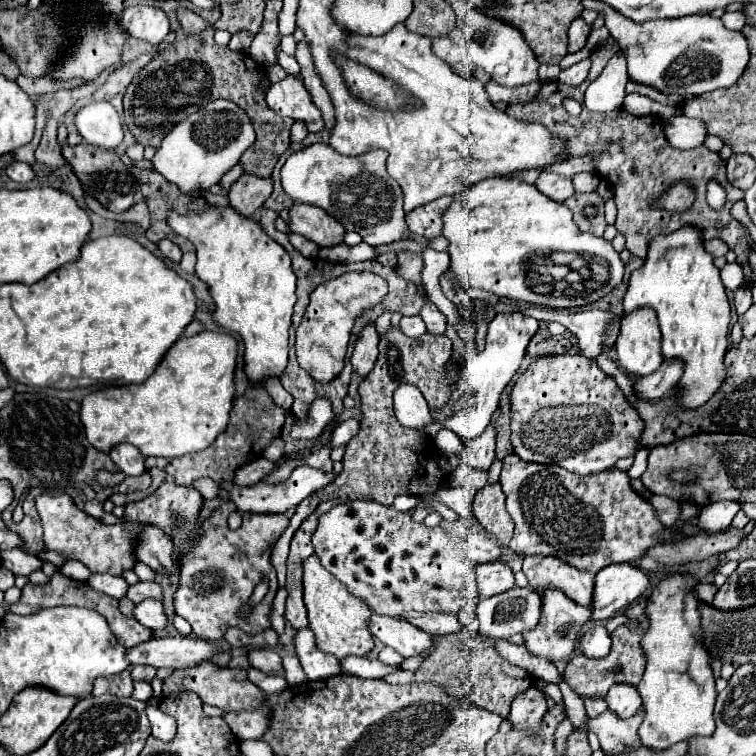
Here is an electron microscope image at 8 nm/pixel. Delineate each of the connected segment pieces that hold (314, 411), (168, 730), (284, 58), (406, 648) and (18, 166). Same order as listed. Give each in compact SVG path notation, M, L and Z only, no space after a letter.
M316 399L310 405L310 411L306 419L298 419L294 415L286 417L284 429L282 429L282 441L284 443L296 443L296 441L314 441L322 431L334 423L334 411L332 403L328 399Z
M154 679L152 681L152 697L148 699L148 707L146 707L146 715L152 723L152 735L162 739L162 741L170 741L174 731L176 731L176 723L170 715L164 715L160 709L158 709L158 695L162 693L162 681L160 679Z
M278 53L278 59L280 59L280 65L284 67L284 71L288 73L288 75L292 75L292 77L298 77L298 73L300 73L300 65L296 63L296 59L292 57L292 55L286 55L286 53Z
M372 615L370 631L386 647L392 647L394 651L398 651L404 659L426 653L430 649L430 645L432 645L430 635L410 627L410 623L406 623L406 621L398 619L398 617Z
M14 163L6 169L6 175L16 183L28 183L34 179L34 171L28 163Z

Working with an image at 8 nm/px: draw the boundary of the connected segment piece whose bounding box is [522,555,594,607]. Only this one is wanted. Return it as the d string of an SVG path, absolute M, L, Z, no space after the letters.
M542 555L524 557L522 571L526 573L532 589L554 585L578 605L590 607L594 575L590 575L588 571L574 569L556 557L542 557Z

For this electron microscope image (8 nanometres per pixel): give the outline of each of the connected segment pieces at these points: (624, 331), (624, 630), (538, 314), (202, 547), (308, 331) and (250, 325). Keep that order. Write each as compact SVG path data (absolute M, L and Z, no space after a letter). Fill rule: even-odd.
M650 307L624 313L620 335L616 339L616 351L624 371L644 377L660 367L660 329L656 313Z
M638 597L636 605L626 607L626 617L636 619L638 627L630 629L628 625L620 625L614 633L612 633L612 651L606 659L586 659L584 655L574 655L566 669L564 669L564 681L582 697L604 697L606 691L616 685L616 683L626 683L626 685L638 685L644 673L644 665L646 665L646 657L642 657L642 649L640 649L640 639L642 639L642 631L646 631L648 619L644 615L644 605L646 605L646 597Z
M532 305L528 308L518 307L524 316L532 317L537 321L559 322L570 333L576 335L578 355L582 357L596 357L602 353L604 331L610 321L610 313L602 309L570 309L555 310L544 306Z
M232 501L216 509L212 517L202 523L204 535L198 539L194 551L180 559L180 585L174 593L174 607L176 613L192 625L192 631L206 641L222 639L226 629L234 625L248 635L256 635L270 627L268 613L276 595L276 571L270 563L270 549L286 531L290 521L284 513L244 513L242 527L232 531L228 527L228 515L232 511L236 511L236 505ZM262 577L268 579L266 597L252 609L248 619L238 619L238 611L250 599L254 587L262 581Z
M346 273L318 285L310 295L304 319L296 331L296 357L300 367L310 373L318 383L328 383L340 375L344 367L344 355L350 341L350 329L354 317L362 315L368 307L374 307L386 297L386 281L374 273Z
M208 207L198 215L178 215L176 211L170 211L168 219L170 227L190 239L196 247L198 263L196 263L196 275L208 285L208 291L212 295L212 301L216 305L214 321L224 327L236 331L244 341L244 371L250 383L258 383L258 387L264 387L264 381L270 377L280 377L286 369L289 357L289 329L292 307L296 303L296 275L292 271L290 255L272 241L260 223L242 217L234 209L216 209Z

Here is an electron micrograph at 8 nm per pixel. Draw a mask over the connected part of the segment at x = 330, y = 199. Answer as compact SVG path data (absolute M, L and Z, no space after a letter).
M316 143L292 153L280 175L284 191L294 203L326 205L326 213L338 219L348 231L356 231L364 243L382 245L400 239L410 239L412 231L404 221L402 191L386 173L388 151L376 149L358 157L338 155L330 145Z

